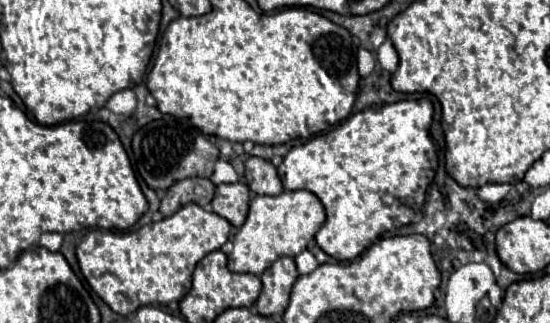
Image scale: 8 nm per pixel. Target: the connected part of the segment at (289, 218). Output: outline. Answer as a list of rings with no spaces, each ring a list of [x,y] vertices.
[[[282,191],[274,197],[254,197],[244,225],[232,239],[234,251],[228,255],[230,271],[262,275],[262,271],[268,269],[278,257],[296,257],[306,249],[308,241],[314,239],[324,221],[324,205],[310,191]]]

